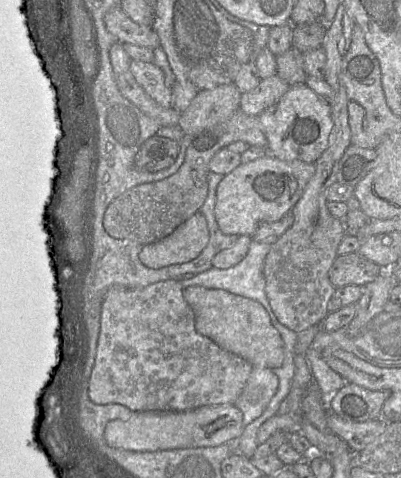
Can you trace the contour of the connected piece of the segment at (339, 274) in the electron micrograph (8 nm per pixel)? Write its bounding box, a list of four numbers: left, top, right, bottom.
[329,252,381,288]

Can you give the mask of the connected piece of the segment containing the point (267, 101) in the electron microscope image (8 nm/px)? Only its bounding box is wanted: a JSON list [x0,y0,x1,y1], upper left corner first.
[239,74,290,117]

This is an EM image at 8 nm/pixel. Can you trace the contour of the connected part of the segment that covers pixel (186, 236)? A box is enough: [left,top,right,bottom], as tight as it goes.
[142,216,209,270]

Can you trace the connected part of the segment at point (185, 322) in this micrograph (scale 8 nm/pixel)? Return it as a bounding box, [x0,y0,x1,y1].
[90,282,253,413]

